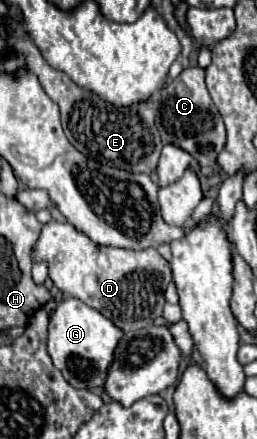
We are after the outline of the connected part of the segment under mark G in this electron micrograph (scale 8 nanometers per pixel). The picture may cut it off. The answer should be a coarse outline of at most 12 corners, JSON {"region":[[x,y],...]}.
{"region":[[83,301],[49,321],[47,351],[77,389],[103,389],[123,333]]}

